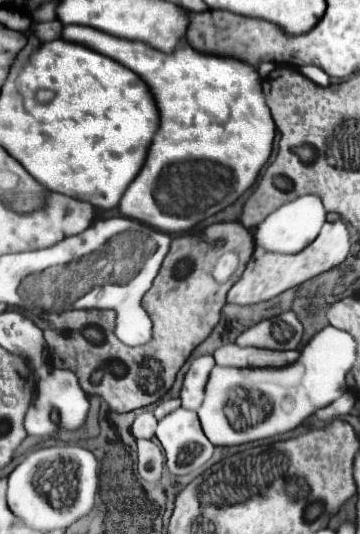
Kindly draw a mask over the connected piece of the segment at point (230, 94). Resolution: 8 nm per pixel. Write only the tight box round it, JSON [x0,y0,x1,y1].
[62,25,276,237]

